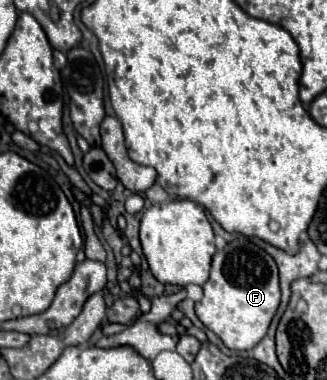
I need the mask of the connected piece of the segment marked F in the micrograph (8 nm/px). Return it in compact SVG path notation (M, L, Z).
M234 238L226 244L226 248L216 250L212 258L212 270L208 282L204 284L204 296L196 302L196 316L228 348L250 350L268 332L278 304L278 268L272 256L258 248L258 244L250 238Z

